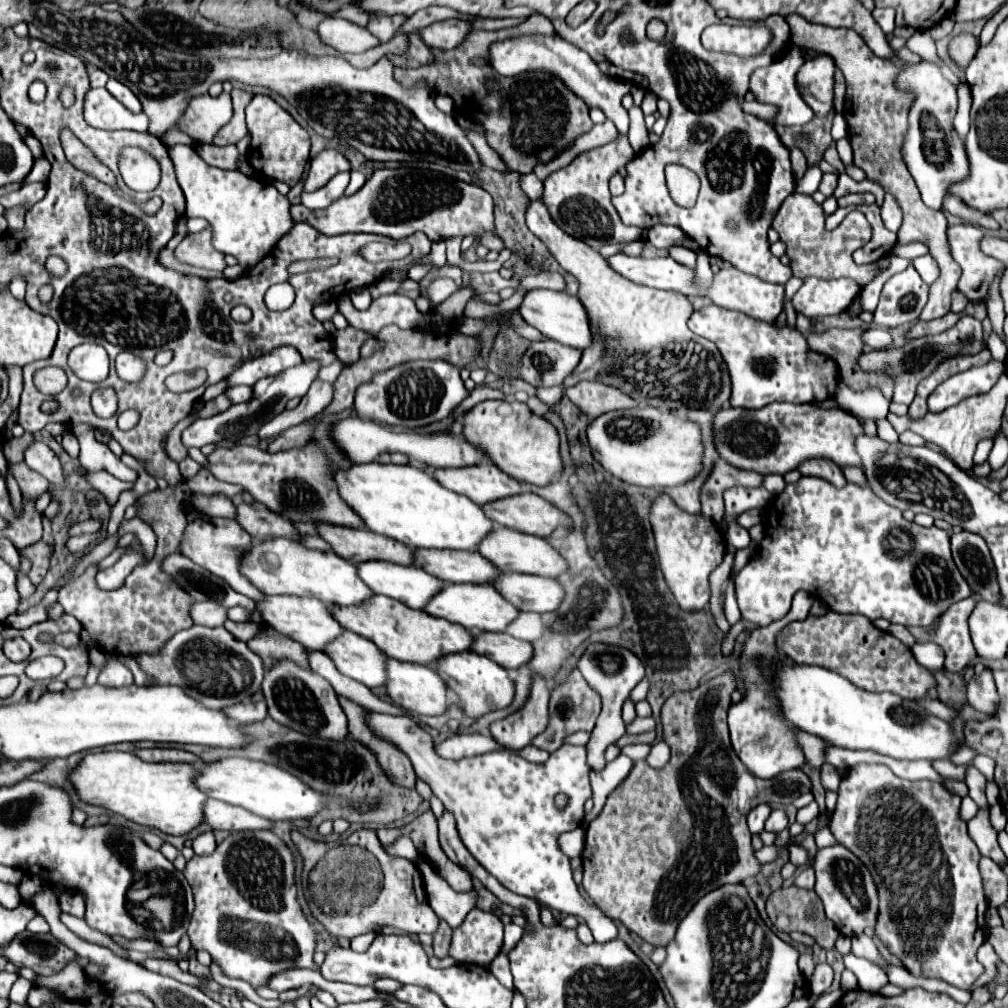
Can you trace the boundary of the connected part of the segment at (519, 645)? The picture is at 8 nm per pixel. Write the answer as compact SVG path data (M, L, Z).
M480 633L474 637L472 651L492 659L504 669L518 669L534 655L534 647L528 641L516 639L508 633Z

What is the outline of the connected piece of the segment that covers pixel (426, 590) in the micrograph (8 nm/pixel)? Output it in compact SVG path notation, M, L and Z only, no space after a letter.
M384 561L360 563L358 575L376 595L392 597L412 609L424 609L446 585L418 567L400 567Z

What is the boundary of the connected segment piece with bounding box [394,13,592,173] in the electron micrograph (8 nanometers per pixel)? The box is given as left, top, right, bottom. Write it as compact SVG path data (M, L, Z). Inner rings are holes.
M536 13L526 19L522 25L500 31L472 31L468 39L454 51L434 51L436 61L428 67L414 71L396 69L396 81L402 85L412 85L418 79L424 79L438 93L446 93L454 99L456 113L468 117L470 121L486 127L488 145L504 159L504 163L518 173L532 173L536 165L548 163L566 151L574 141L592 129L588 115L588 105L566 87L558 83L556 75L544 71L526 71L524 75L504 77L498 75L488 63L488 51L494 41L516 39L520 35L556 35L550 19ZM440 69L446 69L448 75L442 77Z

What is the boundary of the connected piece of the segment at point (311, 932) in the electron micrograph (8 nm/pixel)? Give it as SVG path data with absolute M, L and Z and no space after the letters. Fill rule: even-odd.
M242 831L242 833L230 833L218 847L212 855L204 855L204 857L198 857L194 855L188 865L186 865L186 881L190 883L192 891L194 891L194 901L196 901L196 909L192 913L192 921L190 921L190 929L188 929L188 935L192 939L192 945L196 949L206 949L210 955L212 955L212 961L220 965L222 973L230 979L242 979L246 983L250 983L254 989L260 989L260 987L266 987L268 981L282 973L282 971L288 971L288 969L314 969L318 971L320 967L316 967L314 963L314 949L316 949L316 929L310 925L310 921L306 919L300 903L298 903L298 889L296 889L296 879L294 879L294 871L296 871L296 861L294 861L294 855L292 851L286 847L286 843L274 835L272 831Z

